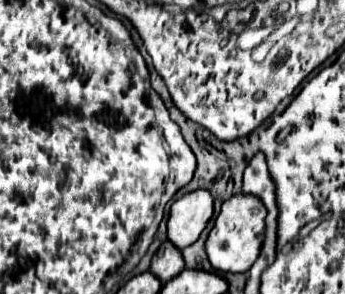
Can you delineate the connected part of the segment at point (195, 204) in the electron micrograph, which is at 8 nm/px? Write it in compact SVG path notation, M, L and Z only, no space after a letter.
M196 189L192 193L182 195L170 207L168 239L180 249L192 245L206 229L212 213L214 199L208 189Z

